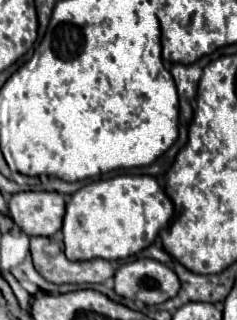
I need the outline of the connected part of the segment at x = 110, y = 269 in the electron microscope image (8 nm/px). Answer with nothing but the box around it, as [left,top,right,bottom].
[30,236,114,284]

